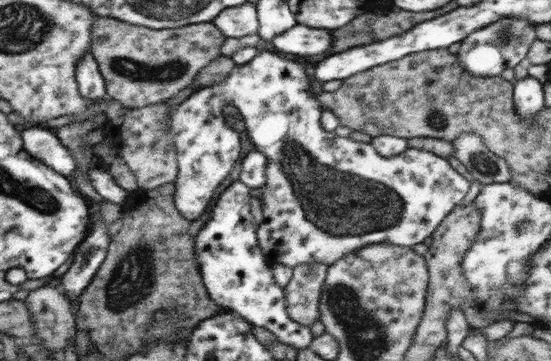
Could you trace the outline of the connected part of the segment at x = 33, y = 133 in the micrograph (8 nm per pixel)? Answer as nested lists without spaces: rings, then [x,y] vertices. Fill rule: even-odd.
[[[44,126],[31,127],[23,130],[22,140],[27,149],[39,161],[51,166],[57,173],[63,176],[70,176],[75,169],[75,161],[69,155],[69,151],[61,145],[61,141],[47,133]]]

